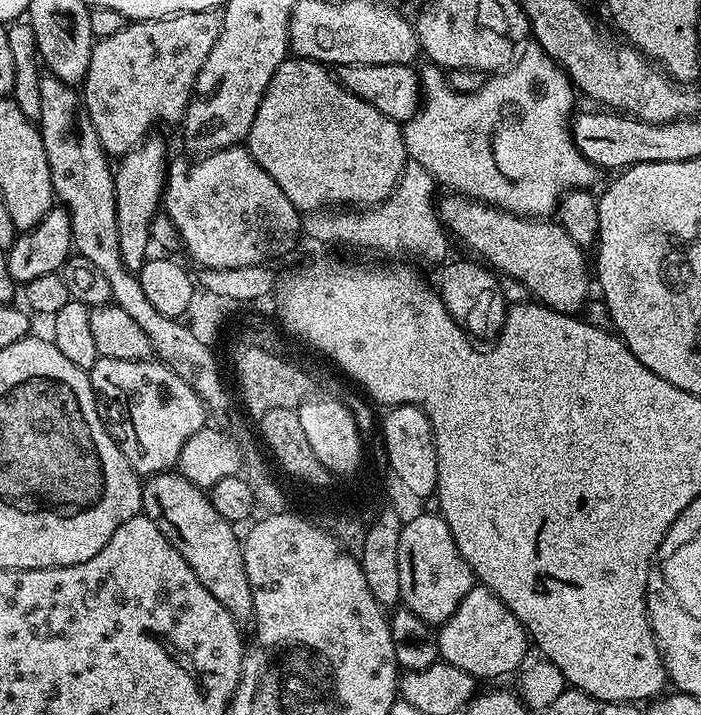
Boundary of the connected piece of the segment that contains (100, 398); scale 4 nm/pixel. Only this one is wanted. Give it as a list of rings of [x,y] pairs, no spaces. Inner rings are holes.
[[[99,356],[90,370],[92,389],[96,391],[96,399],[102,409],[102,415],[109,432],[116,440],[116,445],[130,462],[137,476],[147,478],[157,476],[160,472],[175,469],[180,462],[182,446],[198,430],[206,427],[206,409],[198,398],[198,394],[174,370],[157,362],[155,359],[127,360],[126,358],[106,358]]]

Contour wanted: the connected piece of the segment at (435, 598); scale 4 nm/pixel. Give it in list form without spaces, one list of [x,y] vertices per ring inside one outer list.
[[[417,514],[412,521],[405,523],[400,530],[398,542],[398,582],[400,583],[400,599],[403,607],[414,610],[418,618],[422,618],[430,625],[439,626],[458,610],[462,598],[474,587],[472,568],[462,558],[454,538],[450,534],[450,526],[443,516],[425,516]]]

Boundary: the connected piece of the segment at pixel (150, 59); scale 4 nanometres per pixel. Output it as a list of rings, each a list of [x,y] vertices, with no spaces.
[[[143,21],[127,23],[122,31],[93,45],[82,95],[99,141],[111,157],[118,158],[147,139],[154,128],[152,120],[162,114],[158,68]]]

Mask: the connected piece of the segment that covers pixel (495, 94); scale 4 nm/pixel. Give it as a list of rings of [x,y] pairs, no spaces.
[[[535,42],[529,43],[527,47],[513,59],[507,68],[489,75],[487,79],[485,79],[483,86],[478,89],[477,92],[454,91],[448,84],[445,69],[439,68],[439,66],[431,62],[424,62],[424,65],[422,64],[423,63],[421,63],[418,68],[420,95],[422,97],[420,108],[409,120],[403,121],[402,124],[404,150],[407,159],[418,162],[419,165],[424,166],[433,176],[437,185],[444,187],[445,184],[445,186],[448,187],[445,189],[447,189],[449,193],[469,196],[472,200],[478,200],[481,204],[488,204],[491,208],[500,208],[504,212],[509,212],[515,216],[526,216],[529,218],[551,217],[553,213],[559,209],[560,199],[563,198],[567,192],[573,192],[575,188],[588,190],[593,187],[591,184],[596,180],[598,169],[595,164],[590,163],[589,160],[576,149],[572,141],[570,121],[574,115],[572,103],[578,99],[577,93],[573,89],[572,81],[569,80],[565,72],[560,69],[560,65],[554,63],[550,58],[550,54],[546,54],[540,49],[539,44]]]

